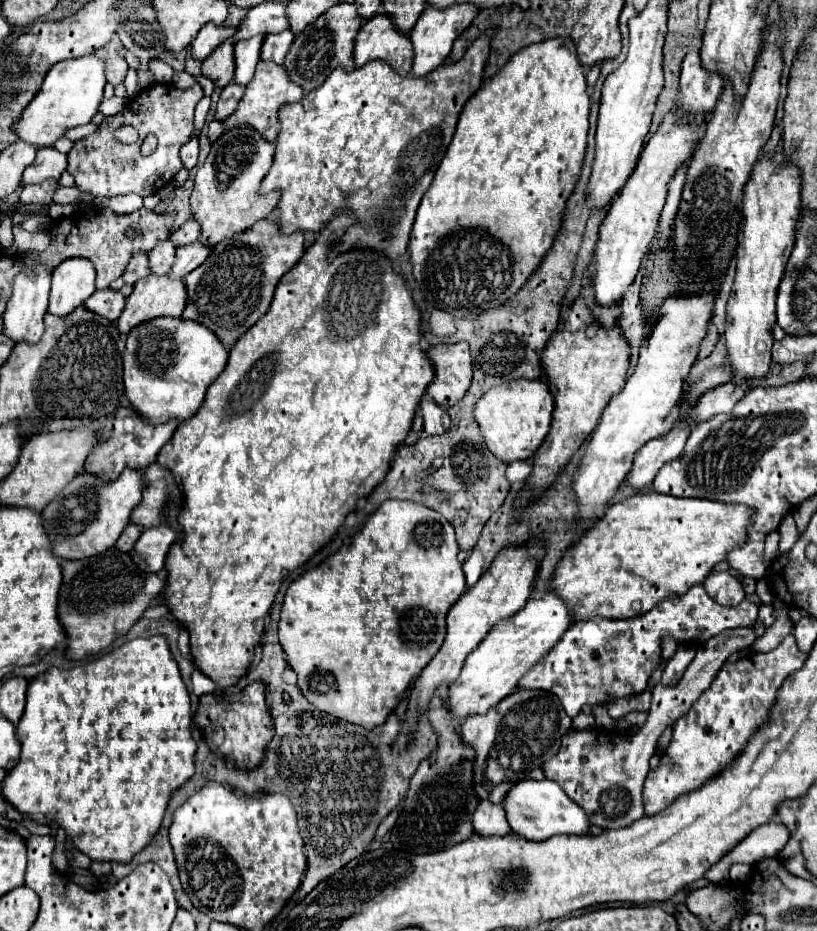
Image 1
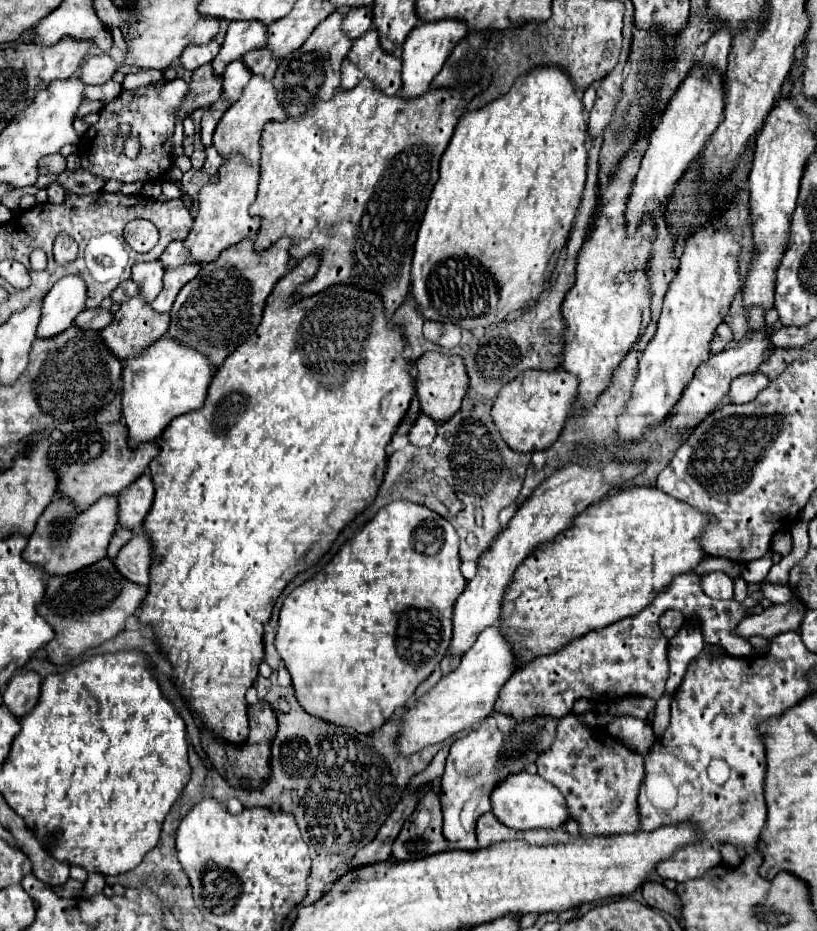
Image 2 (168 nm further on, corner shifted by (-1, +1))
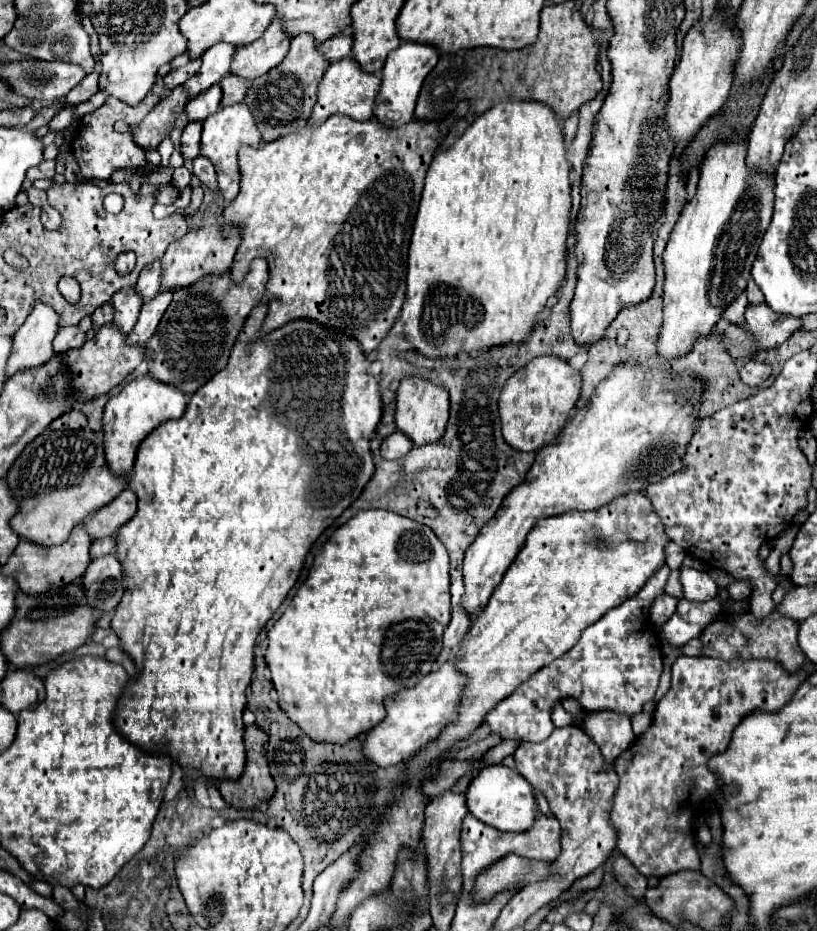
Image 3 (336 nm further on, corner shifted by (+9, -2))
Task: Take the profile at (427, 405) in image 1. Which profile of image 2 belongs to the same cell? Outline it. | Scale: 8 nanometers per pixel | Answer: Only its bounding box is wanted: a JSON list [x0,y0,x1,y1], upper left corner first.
[409,414,439,446]

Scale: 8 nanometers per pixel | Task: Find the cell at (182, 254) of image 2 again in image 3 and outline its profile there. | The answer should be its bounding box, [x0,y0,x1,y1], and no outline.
[137,261,161,303]

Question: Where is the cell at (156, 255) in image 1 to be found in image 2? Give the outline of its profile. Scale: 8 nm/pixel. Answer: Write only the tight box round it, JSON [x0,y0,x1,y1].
[131,260,163,300]

